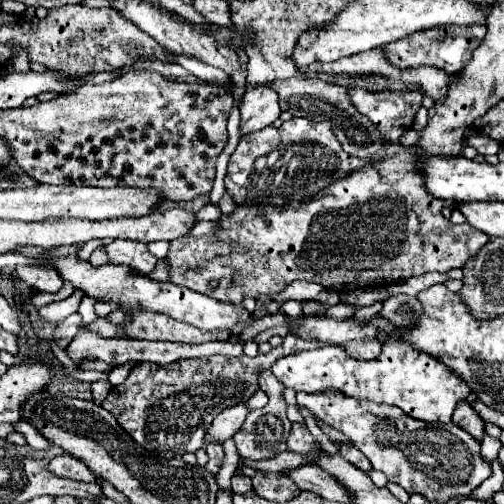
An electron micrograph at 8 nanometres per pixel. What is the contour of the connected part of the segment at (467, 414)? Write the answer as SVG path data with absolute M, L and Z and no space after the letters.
M467 399L457 403L457 409L453 413L453 423L463 427L467 433L471 433L477 439L481 439L485 433L485 421L479 417L479 413L473 409L473 405Z

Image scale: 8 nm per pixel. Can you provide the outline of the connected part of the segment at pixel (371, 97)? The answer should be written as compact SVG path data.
M365 89L349 91L349 101L361 111L362 115L373 121L373 125L381 131L383 139L391 143L377 159L383 159L401 149L399 137L407 129L411 129L415 113L421 107L421 97L423 97L421 93L401 93L401 91L379 91L379 93L369 93Z

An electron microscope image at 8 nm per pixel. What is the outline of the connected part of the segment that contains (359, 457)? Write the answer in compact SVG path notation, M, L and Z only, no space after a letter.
M337 445L337 447L340 449L339 454L349 461L351 464L355 465L362 471L369 473L371 470L372 466L369 460L353 446L348 446L348 445Z

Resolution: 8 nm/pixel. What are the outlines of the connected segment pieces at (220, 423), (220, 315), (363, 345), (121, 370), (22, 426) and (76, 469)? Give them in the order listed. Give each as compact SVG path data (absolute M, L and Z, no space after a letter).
M237 405L237 409L225 409L225 413L219 413L217 421L213 421L213 425L207 429L205 441L225 443L229 437L233 437L241 429L247 413L249 411L245 405Z
M77 255L73 257L61 257L51 261L51 265L57 267L57 271L61 273L61 277L65 281L71 281L77 289L83 289L87 295L95 297L97 301L109 301L109 303L119 303L119 307L125 309L153 309L165 315L171 315L177 321L195 325L199 329L205 331L213 331L213 329L231 329L235 323L243 323L243 325L251 325L253 317L241 307L237 309L235 305L221 305L219 301L213 301L211 297L205 297L201 293L195 293L191 289L173 285L173 283L159 283L159 281L151 281L145 275L133 273L131 269L123 269L121 265L101 265L101 267L91 267L89 263L83 263L77 259Z
M367 339L367 341L351 341L345 345L345 351L351 357L359 357L359 359L373 359L381 353L381 343L375 339Z
M133 361L131 363L123 363L123 365L117 365L113 371L111 371L111 375L109 375L109 383L111 385L117 385L117 383L121 383L121 381L125 381L127 379L127 375L129 375L129 369L133 369Z
M21 419L13 424L14 430L24 435L28 445L36 450L46 450L51 444L27 420Z
M62 453L62 455L51 459L49 471L57 473L59 477L65 477L73 481L85 483L93 483L95 481L95 477L89 471L89 467L68 453Z

